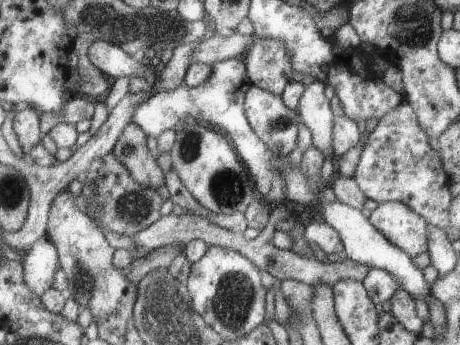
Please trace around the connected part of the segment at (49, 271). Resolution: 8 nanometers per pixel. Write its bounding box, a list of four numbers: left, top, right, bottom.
[21,235,59,295]

